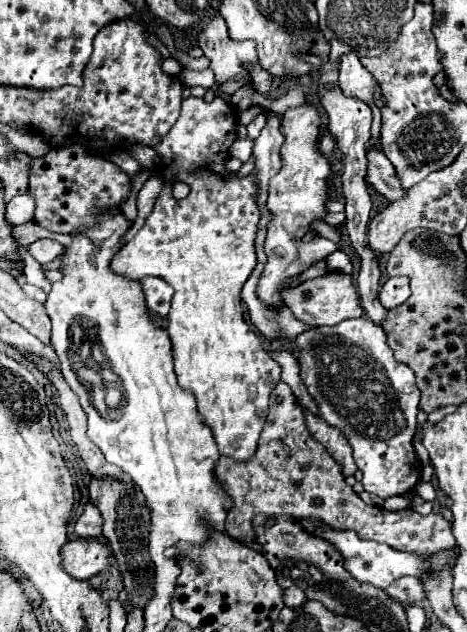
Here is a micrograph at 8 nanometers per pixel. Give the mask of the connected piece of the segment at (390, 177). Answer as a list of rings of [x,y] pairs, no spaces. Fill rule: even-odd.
[[[369,148],[367,160],[369,160],[367,182],[379,194],[383,194],[389,202],[399,200],[399,198],[403,198],[407,194],[407,190],[401,190],[401,182],[397,182],[397,174],[393,170],[393,164],[385,158],[383,152],[379,152],[375,148]]]

